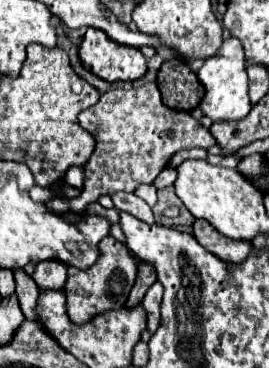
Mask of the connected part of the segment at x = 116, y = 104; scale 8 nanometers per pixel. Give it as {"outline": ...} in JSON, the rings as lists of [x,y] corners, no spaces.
{"outline":[[[146,82],[140,88],[114,88],[100,96],[100,100],[88,110],[80,112],[78,122],[96,138],[96,148],[84,166],[86,180],[84,190],[72,200],[48,200],[46,206],[54,214],[64,212],[84,212],[90,202],[96,202],[102,194],[114,192],[134,192],[138,184],[150,184],[160,170],[168,164],[172,154],[182,148],[212,148],[216,140],[208,134],[208,128],[200,124],[190,112],[172,110],[160,100],[160,90],[156,82]]]}

